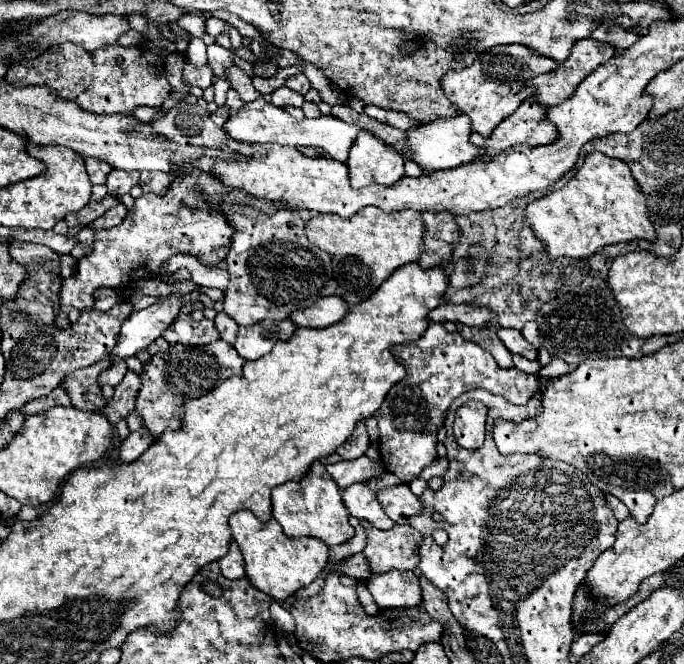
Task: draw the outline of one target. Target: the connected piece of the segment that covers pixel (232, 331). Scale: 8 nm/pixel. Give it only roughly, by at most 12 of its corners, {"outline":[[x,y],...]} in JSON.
{"outline":[[225,312],[217,314],[217,326],[221,340],[235,342],[237,326]]}

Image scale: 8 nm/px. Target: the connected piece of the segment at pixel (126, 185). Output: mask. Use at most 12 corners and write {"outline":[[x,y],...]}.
{"outline":[[113,170],[107,176],[113,198],[129,194],[139,184],[137,170]]}

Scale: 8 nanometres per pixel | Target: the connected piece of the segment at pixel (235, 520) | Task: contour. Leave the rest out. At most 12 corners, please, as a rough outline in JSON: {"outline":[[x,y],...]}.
{"outline":[[229,518],[249,582],[275,600],[309,586],[325,542],[289,538],[275,518]]}

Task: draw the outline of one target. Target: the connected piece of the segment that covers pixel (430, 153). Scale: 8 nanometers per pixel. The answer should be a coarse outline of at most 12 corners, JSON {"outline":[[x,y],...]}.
{"outline":[[465,114],[435,118],[405,132],[401,156],[427,172],[481,154]]}

